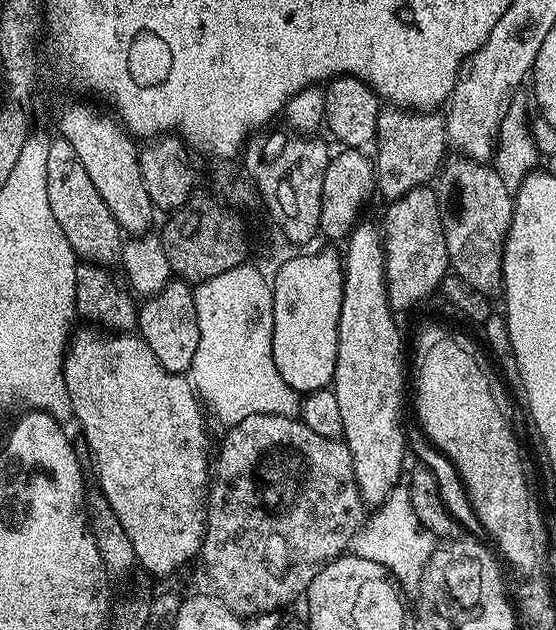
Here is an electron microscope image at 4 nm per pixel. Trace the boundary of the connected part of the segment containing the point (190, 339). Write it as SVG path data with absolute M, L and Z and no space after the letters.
M172 280L161 288L161 292L150 295L147 303L139 306L139 321L137 323L138 337L153 348L153 356L165 368L174 374L186 375L193 364L193 356L197 356L197 304L192 283L182 280Z

